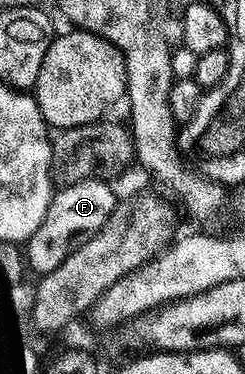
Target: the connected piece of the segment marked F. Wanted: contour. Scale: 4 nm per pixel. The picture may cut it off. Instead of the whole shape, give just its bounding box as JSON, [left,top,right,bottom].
[26,178,118,276]

